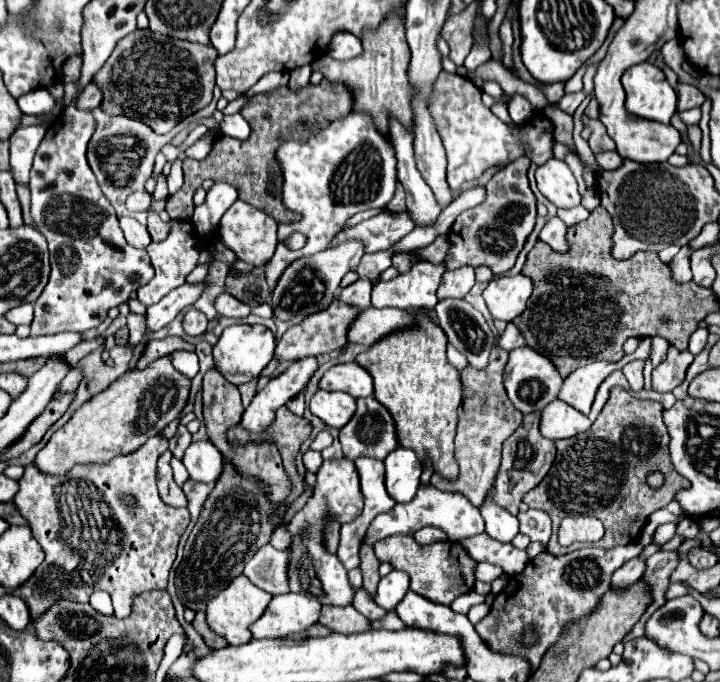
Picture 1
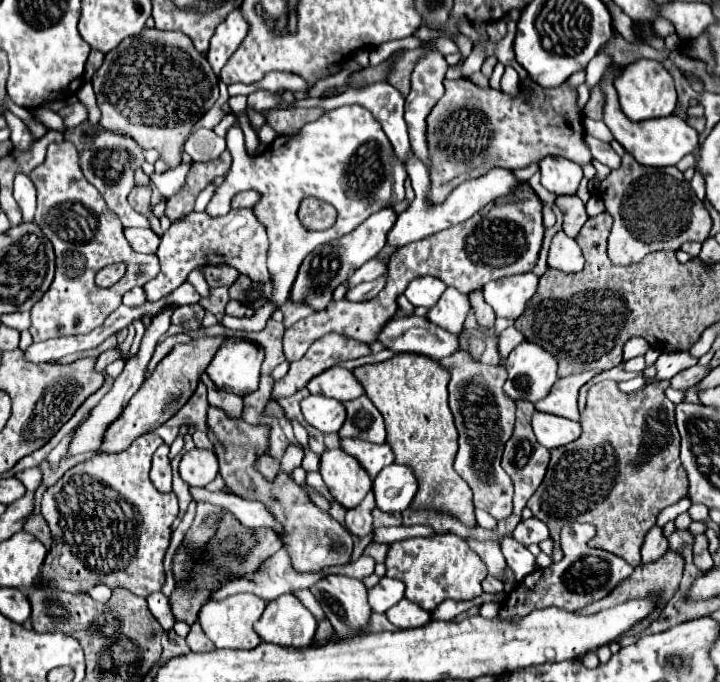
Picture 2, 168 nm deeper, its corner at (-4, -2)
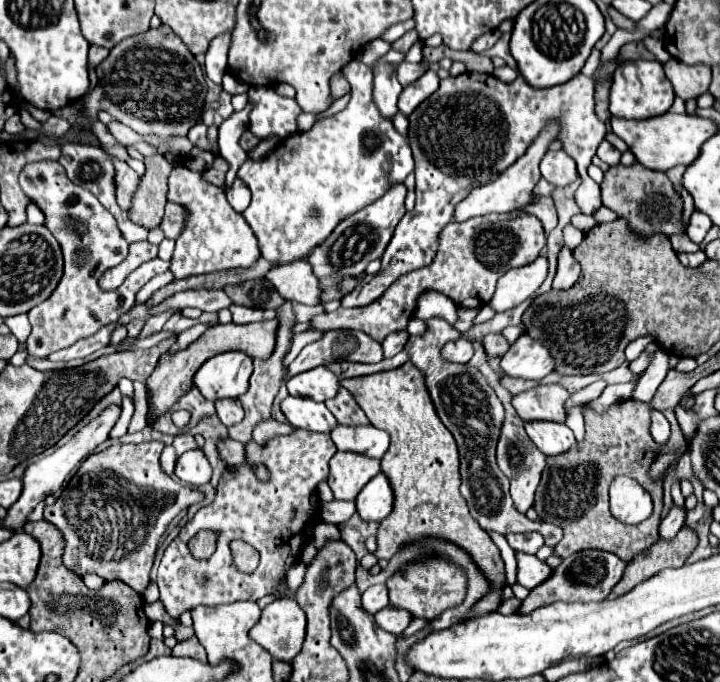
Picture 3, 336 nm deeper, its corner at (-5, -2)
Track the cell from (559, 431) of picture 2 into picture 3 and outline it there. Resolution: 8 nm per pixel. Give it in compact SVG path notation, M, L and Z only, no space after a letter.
M534 420L526 422L526 432L538 450L546 456L556 456L570 450L576 444L574 432L566 424Z

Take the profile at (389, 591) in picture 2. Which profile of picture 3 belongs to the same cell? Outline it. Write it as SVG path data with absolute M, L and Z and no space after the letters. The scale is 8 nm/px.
M374 584L370 586L364 594L362 594L362 606L364 610L368 610L370 614L376 614L378 610L386 608L390 604L390 598L388 598L388 588L386 584Z

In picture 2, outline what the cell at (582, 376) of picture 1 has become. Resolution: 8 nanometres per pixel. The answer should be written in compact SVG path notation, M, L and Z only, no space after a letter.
M589 370L589 372L581 372L581 374L573 374L567 378L559 378L555 382L555 386L549 390L549 394L535 402L535 410L537 412L547 412L547 414L555 414L555 416L563 416L567 420L579 420L579 410L577 410L577 392L579 388L591 380L597 372Z

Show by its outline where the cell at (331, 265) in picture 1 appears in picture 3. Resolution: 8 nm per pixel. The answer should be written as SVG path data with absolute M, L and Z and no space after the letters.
M404 184L392 186L392 190L388 190L384 198L378 198L372 206L368 206L368 210L360 210L360 214L354 214L352 218L346 218L346 222L340 222L340 226L336 226L336 230L308 256L314 274L318 278L326 278L326 276L346 278L346 276L362 274L370 264L370 260L380 258L382 252L386 250L396 224L406 212L404 198L406 198L406 186Z

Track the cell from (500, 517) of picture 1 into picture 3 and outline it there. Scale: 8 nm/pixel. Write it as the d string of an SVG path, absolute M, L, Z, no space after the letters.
M516 552L516 560L518 560L516 580L528 590L536 588L538 582L544 582L544 578L548 578L548 574L552 572L552 568L546 562L540 562L534 554Z

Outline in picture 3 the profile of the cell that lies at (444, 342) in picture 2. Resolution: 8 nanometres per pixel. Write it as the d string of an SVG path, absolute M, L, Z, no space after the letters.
M458 338L452 342L446 342L446 346L442 348L442 358L448 362L458 362L458 364L466 364L474 354L472 342L466 338Z

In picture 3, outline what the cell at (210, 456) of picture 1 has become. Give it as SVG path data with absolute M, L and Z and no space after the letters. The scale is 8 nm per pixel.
M200 448L184 452L176 462L176 476L184 480L186 484L200 488L202 484L210 482L212 478L212 466L206 460L204 452Z

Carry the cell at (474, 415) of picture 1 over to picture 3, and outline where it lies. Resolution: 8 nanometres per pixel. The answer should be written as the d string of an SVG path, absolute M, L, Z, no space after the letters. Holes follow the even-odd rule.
M430 318L426 322L426 332L420 336L410 336L404 350L408 350L410 360L424 372L438 416L456 438L460 450L460 476L462 476L460 492L468 502L470 514L478 520L478 524L484 530L496 530L500 534L536 530L544 536L546 546L554 548L562 538L562 530L548 522L530 522L525 514L516 512L513 500L508 494L508 478L496 464L496 444L504 424L504 406L500 398L490 388L482 372L468 372L466 364L452 364L440 356L440 348L448 340L456 340L458 334L460 332L444 318ZM492 482L500 486L498 498L488 492L488 486Z

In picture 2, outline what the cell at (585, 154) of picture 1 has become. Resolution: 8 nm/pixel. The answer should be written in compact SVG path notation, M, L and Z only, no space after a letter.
M597 54L587 65L585 83L589 90L599 83L606 67L612 63L612 59L604 54Z

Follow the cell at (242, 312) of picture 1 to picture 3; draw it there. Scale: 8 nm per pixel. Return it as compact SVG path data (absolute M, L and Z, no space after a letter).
M230 306L232 312L232 322L234 324L250 324L250 322L262 322L262 320L272 320L276 316L274 310L260 310L260 308L248 308L248 306Z

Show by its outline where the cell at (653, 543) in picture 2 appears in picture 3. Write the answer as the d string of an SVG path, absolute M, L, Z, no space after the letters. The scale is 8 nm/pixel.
M674 506L674 508L670 510L670 514L668 514L666 518L662 518L662 522L660 522L660 530L658 530L660 538L672 540L672 538L680 532L680 528L682 528L682 524L684 524L684 514L686 514L686 510Z

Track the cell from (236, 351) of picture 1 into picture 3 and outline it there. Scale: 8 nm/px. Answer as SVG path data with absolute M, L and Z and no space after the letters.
M222 352L206 360L194 376L194 386L208 400L238 398L248 392L252 358L244 352Z

